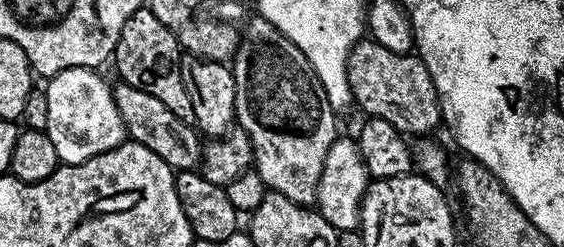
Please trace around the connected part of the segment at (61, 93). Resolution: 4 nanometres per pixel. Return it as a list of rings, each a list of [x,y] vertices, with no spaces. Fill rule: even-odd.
[[[73,67],[46,82],[49,119],[45,132],[53,139],[62,164],[85,163],[85,159],[93,159],[93,155],[101,155],[125,140],[123,116],[117,111],[112,86],[107,86],[97,74],[95,69]]]

